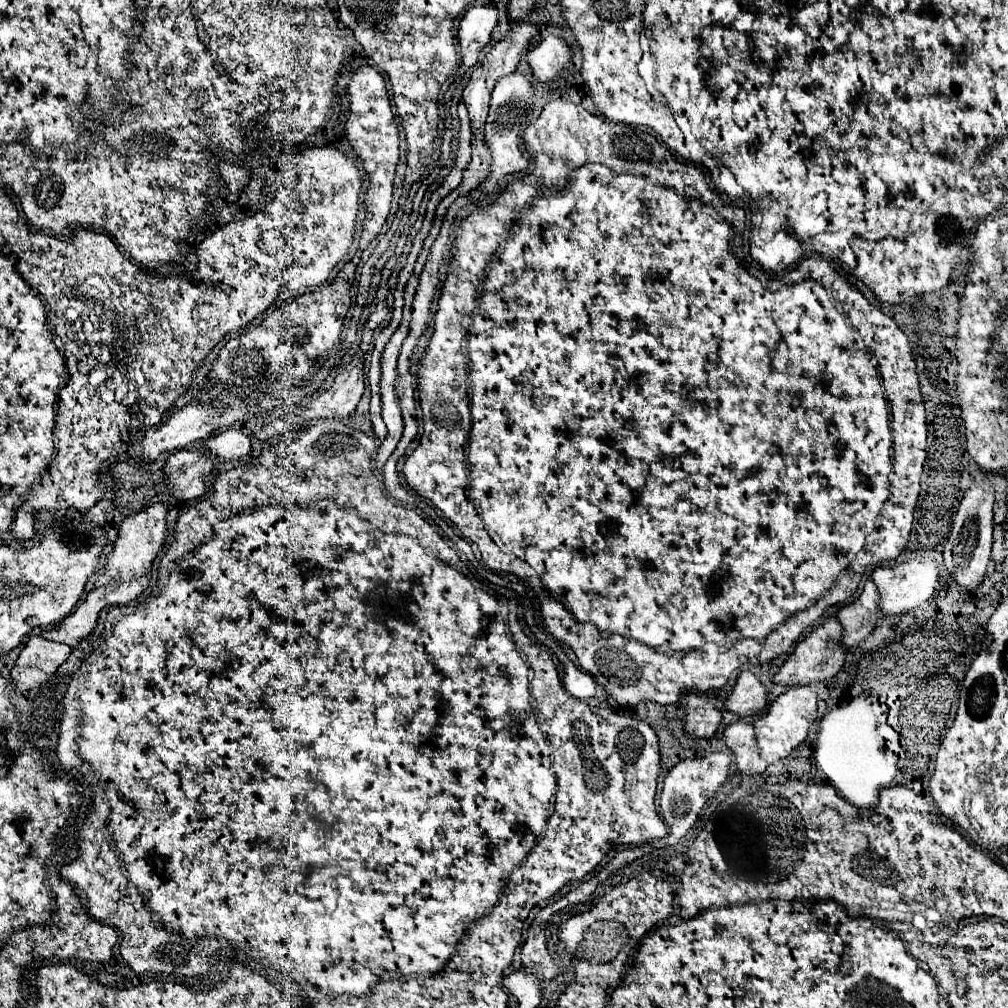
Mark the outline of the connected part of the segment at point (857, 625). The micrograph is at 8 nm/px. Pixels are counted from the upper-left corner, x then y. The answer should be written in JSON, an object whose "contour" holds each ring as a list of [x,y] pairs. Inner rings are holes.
{"contour":[[[871,579],[865,583],[861,595],[857,597],[857,601],[845,605],[839,613],[837,619],[843,625],[843,641],[841,645],[845,649],[855,647],[857,643],[861,643],[877,625],[881,613],[877,609],[877,601],[879,601],[879,593],[877,587],[871,583]]]}

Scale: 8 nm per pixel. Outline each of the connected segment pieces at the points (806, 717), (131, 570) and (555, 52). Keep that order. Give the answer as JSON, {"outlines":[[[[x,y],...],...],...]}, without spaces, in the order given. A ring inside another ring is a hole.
{"outlines":[[[[789,687],[783,695],[779,695],[769,711],[761,715],[753,727],[755,727],[755,739],[761,759],[765,759],[769,765],[787,757],[807,735],[811,723],[817,719],[817,695],[811,687]]],[[[156,502],[144,508],[143,511],[123,519],[123,523],[119,525],[119,535],[113,545],[113,551],[107,555],[105,571],[97,579],[97,587],[113,583],[113,581],[133,581],[151,571],[153,559],[155,559],[157,551],[161,551],[161,547],[167,539],[167,525],[165,525],[167,513],[165,505]]],[[[545,37],[541,43],[533,45],[527,51],[527,63],[529,69],[539,83],[549,83],[555,79],[555,75],[565,67],[565,63],[571,59],[571,51],[567,43],[559,37]]]]}

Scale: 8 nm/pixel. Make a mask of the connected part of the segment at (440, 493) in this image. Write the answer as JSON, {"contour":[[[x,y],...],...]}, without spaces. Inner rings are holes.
{"contour":[[[557,99],[557,101],[549,101],[543,107],[543,111],[537,117],[537,121],[531,123],[525,129],[523,141],[525,141],[527,153],[535,161],[535,169],[527,177],[523,177],[523,179],[513,179],[501,193],[495,195],[491,205],[473,209],[463,219],[463,223],[457,227],[457,237],[455,237],[455,247],[453,247],[453,261],[449,263],[447,279],[445,279],[445,283],[441,287],[441,299],[439,299],[439,305],[437,305],[437,311],[435,311],[433,335],[431,335],[427,351],[421,357],[421,361],[417,363],[417,371],[415,371],[417,373],[419,401],[421,401],[421,409],[423,409],[423,435],[419,439],[417,449],[407,457],[405,467],[403,467],[403,475],[405,475],[405,481],[419,493],[418,497],[425,497],[425,501],[431,503],[431,505],[435,503],[439,507],[437,509],[443,511],[445,517],[451,519],[459,527],[459,531],[465,537],[463,540],[469,542],[470,546],[474,546],[475,543],[476,550],[475,547],[471,548],[478,563],[485,565],[485,567],[487,565],[489,569],[493,569],[497,573],[517,575],[519,579],[528,582],[533,593],[535,589],[545,589],[547,593],[551,593],[551,597],[557,597],[573,613],[573,617],[577,621],[581,621],[581,623],[589,621],[595,627],[599,627],[599,631],[603,631],[603,633],[597,633],[597,635],[593,633],[593,637],[597,637],[597,641],[589,639],[587,643],[575,645],[577,647],[575,655],[577,661],[579,661],[579,667],[583,671],[591,673],[593,679],[599,685],[603,685],[605,691],[611,697],[615,697],[619,707],[631,709],[631,707],[635,707],[641,701],[653,701],[653,703],[659,703],[659,705],[679,703],[681,697],[685,693],[689,693],[689,691],[709,691],[709,689],[723,687],[727,683],[729,675],[735,669],[739,669],[741,665],[745,665],[745,663],[749,663],[749,665],[769,663],[771,659],[787,653],[789,647],[799,639],[799,635],[807,627],[813,626],[818,622],[821,613],[824,613],[827,607],[845,603],[855,593],[857,583],[861,581],[863,573],[866,572],[868,566],[881,565],[885,561],[891,561],[891,559],[899,557],[899,553],[905,549],[905,545],[907,545],[907,541],[910,538],[913,525],[913,511],[915,511],[915,503],[917,503],[917,495],[919,495],[919,477],[923,473],[923,463],[925,463],[925,457],[927,457],[927,451],[925,451],[927,423],[925,423],[925,407],[923,407],[923,401],[921,401],[919,381],[917,381],[917,373],[915,373],[915,361],[911,357],[909,341],[907,341],[905,333],[901,333],[901,329],[895,325],[895,321],[889,315],[881,313],[879,307],[871,305],[853,283],[849,283],[845,277],[841,277],[833,269],[833,266],[823,258],[806,258],[801,262],[802,264],[799,264],[795,269],[788,271],[786,274],[783,273],[781,277],[775,277],[773,273],[767,273],[767,271],[759,269],[759,263],[749,253],[745,253],[743,247],[741,247],[741,233],[743,233],[743,221],[745,221],[743,209],[729,207],[729,205],[719,205],[717,195],[713,193],[713,189],[707,183],[705,171],[701,167],[693,165],[693,163],[677,161],[671,155],[671,151],[659,139],[655,139],[653,133],[641,131],[639,127],[633,127],[633,125],[607,123],[603,117],[591,115],[581,105]],[[473,263],[483,263],[483,271],[481,271],[481,281],[479,283],[473,283]]]}

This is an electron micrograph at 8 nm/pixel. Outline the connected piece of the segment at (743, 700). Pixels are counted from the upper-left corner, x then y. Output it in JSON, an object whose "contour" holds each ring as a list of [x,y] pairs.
{"contour":[[[741,671],[733,691],[725,699],[725,707],[727,711],[737,713],[741,717],[759,715],[765,709],[765,695],[767,691],[759,677],[751,671]]]}

